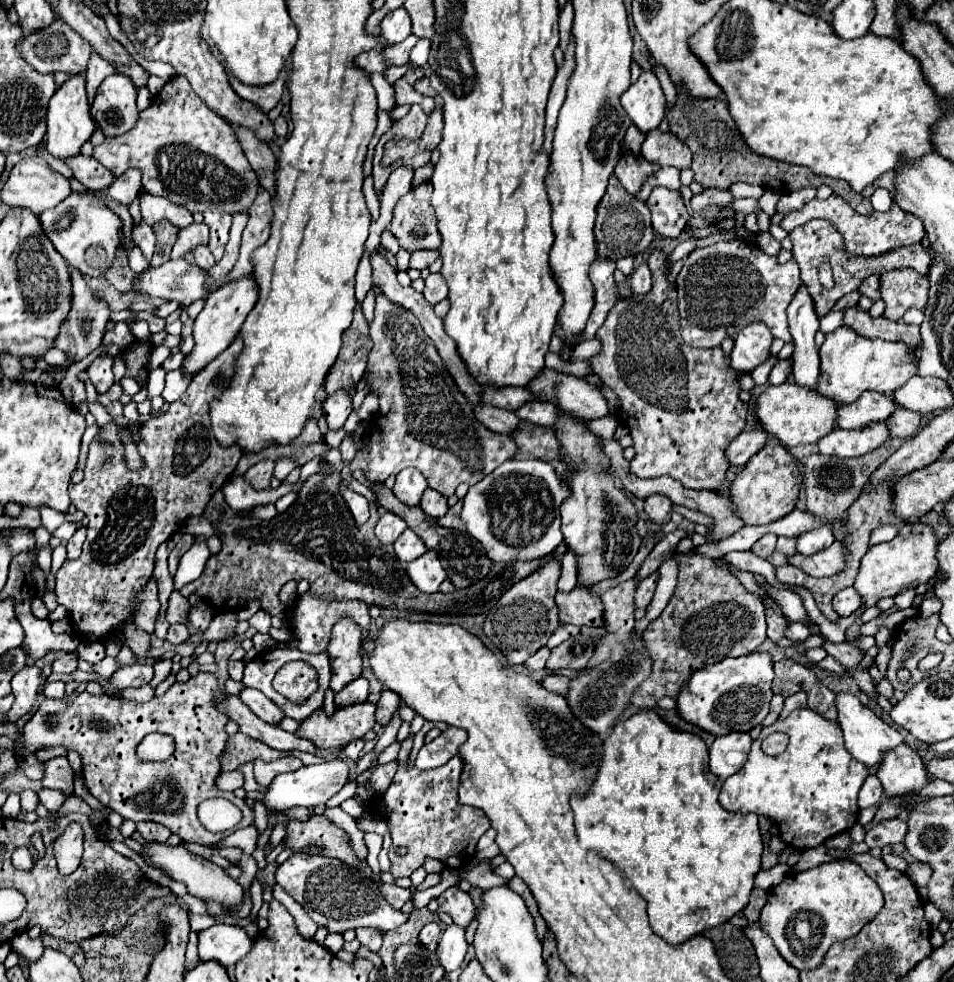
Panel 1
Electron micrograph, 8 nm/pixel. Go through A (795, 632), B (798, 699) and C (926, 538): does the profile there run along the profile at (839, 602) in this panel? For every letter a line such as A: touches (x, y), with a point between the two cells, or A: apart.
A: apart
B: apart
C: touches (858, 594)

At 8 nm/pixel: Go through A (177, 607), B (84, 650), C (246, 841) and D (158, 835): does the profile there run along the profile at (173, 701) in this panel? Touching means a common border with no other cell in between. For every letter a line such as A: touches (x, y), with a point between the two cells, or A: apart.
A: apart
B: apart
C: touches (223, 839)
D: touches (157, 823)

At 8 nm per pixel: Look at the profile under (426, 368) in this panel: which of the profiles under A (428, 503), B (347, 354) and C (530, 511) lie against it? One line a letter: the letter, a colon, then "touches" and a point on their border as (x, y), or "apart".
A: touches (438, 492)
B: touches (369, 352)
C: touches (485, 476)

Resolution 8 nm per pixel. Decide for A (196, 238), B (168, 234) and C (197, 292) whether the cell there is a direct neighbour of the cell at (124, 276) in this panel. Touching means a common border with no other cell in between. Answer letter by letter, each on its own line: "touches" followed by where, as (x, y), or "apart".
A: apart
B: apart
C: touches (136, 283)

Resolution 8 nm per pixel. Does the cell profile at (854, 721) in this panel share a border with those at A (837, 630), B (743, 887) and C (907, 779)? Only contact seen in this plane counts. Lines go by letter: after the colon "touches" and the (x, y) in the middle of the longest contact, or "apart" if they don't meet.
A: apart
B: apart
C: touches (886, 751)

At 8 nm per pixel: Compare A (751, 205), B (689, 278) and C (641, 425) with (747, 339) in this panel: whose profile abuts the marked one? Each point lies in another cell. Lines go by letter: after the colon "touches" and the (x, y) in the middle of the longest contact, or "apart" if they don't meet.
A: apart
B: touches (757, 321)
C: touches (732, 367)

